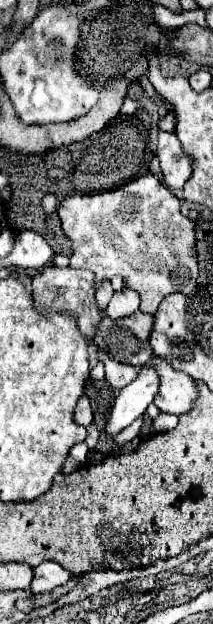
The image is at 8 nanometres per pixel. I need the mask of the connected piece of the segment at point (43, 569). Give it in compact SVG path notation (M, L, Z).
M44 560L42 564L32 568L34 578L30 584L30 592L32 594L42 594L42 592L50 592L56 586L68 582L72 578L72 574L68 574L60 564L52 562L52 560Z

